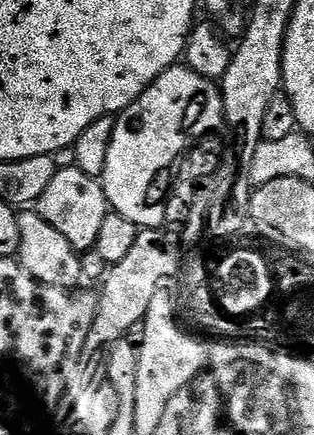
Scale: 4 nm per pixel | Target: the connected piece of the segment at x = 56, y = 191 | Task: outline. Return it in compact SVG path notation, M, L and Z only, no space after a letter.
M78 167L58 170L55 177L51 177L47 189L43 189L43 197L37 199L35 210L43 221L47 221L47 225L59 229L59 233L71 241L74 251L78 253L96 248L99 228L111 213L100 178L83 173Z

